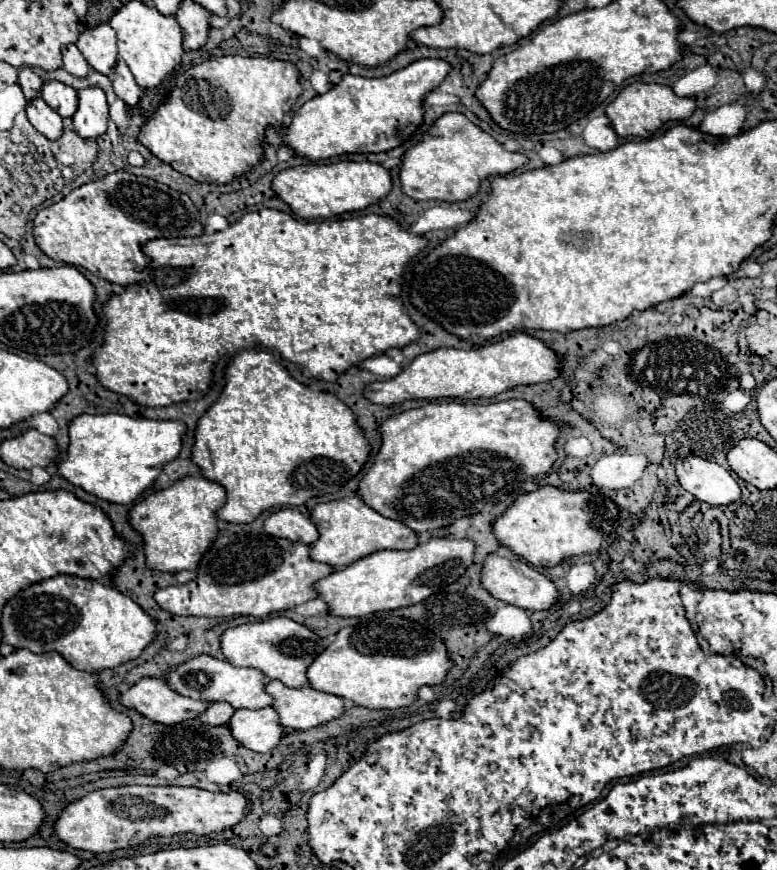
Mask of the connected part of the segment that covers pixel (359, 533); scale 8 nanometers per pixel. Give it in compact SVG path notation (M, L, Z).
M360 496L354 498L342 498L334 502L324 502L314 508L310 514L310 520L318 524L320 538L312 544L312 560L330 564L334 570L340 570L342 566L350 566L352 562L378 552L378 550L412 550L418 546L418 534L410 530L404 522L386 518L372 510Z

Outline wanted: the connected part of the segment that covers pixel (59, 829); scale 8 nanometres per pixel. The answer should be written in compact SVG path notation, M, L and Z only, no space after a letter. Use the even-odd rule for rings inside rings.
M118 786L86 794L68 804L54 824L54 834L72 848L112 852L144 844L156 836L198 834L208 836L234 828L248 812L250 800L240 792L208 792L182 786Z

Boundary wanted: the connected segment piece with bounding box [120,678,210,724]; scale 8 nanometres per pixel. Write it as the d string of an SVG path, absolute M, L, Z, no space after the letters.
M142 678L122 692L120 700L126 708L134 708L142 716L162 724L180 724L198 718L210 706L206 700L194 700L174 692L162 678Z

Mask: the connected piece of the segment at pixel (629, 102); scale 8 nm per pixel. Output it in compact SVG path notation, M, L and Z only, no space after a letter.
M634 82L628 84L614 102L608 104L606 116L610 118L614 130L618 136L640 136L640 138L652 138L664 124L686 120L692 116L696 108L696 102L692 98L676 96L670 86L664 84L646 84L646 82Z

